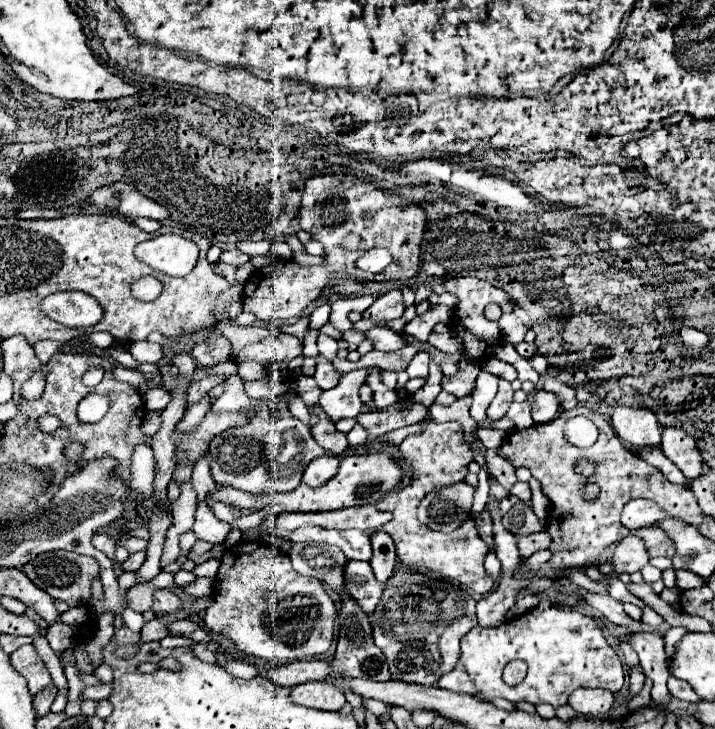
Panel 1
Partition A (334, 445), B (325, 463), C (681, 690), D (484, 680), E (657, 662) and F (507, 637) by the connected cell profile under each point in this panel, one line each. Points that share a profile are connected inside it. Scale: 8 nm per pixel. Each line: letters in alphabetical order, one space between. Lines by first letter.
A
B
C
D F
E

